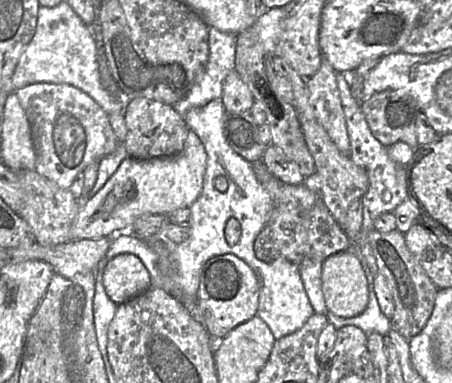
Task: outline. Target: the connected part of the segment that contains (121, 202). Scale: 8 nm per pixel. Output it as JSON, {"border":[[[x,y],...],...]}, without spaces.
{"border":[[[189,131],[184,149],[177,155],[155,159],[134,159],[127,157],[115,173],[93,197],[85,199],[70,228],[70,241],[112,237],[128,232],[134,221],[146,214],[167,215],[177,209],[189,208],[199,197],[206,171],[207,153],[199,137]]]}

